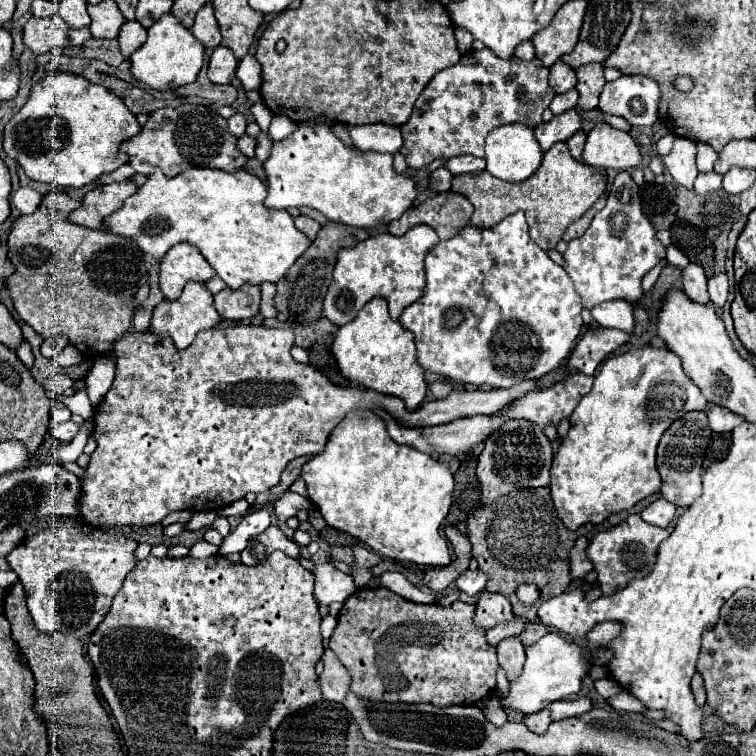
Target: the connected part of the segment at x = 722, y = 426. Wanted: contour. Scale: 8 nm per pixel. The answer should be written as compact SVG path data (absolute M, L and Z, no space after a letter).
M710 405L708 411L708 421L710 421L710 429L716 433L728 433L732 431L736 425L740 425L744 419L736 413L732 413L726 407L718 407L718 405Z

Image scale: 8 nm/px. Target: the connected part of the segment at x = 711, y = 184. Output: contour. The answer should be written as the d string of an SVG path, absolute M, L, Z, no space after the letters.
M708 171L708 173L700 173L696 177L696 183L694 183L694 189L698 195L706 195L706 193L712 193L716 189L722 187L722 175L718 175L716 171Z

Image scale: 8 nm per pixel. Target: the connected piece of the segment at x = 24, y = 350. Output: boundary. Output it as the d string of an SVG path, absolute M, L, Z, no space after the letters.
M24 341L18 349L16 349L16 355L20 357L20 361L30 369L30 367L34 367L34 355L32 355L32 351L30 351L30 345L28 345L28 341Z

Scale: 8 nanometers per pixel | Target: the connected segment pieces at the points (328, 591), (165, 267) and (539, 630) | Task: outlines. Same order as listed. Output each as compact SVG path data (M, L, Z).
M309 527L307 532L312 540L319 545L319 551L312 556L312 560L316 563L314 567L314 597L320 605L330 605L334 601L344 603L354 591L354 581L350 575L334 569L330 565L328 558L330 556L328 543L324 541L314 528Z
M178 243L160 263L160 289L166 299L174 301L188 281L208 281L212 275L214 269L194 245Z
M530 623L524 629L524 633L520 635L520 639L522 639L522 643L534 643L536 639L540 639L546 633L548 633L548 627L546 625L542 625L542 623Z

